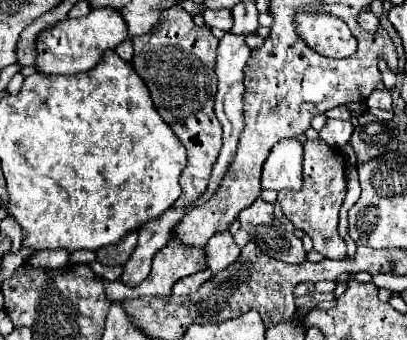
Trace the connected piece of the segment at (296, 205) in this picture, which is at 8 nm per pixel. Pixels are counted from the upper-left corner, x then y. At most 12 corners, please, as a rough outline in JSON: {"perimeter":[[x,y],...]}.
{"perimeter":[[303,143],[303,185],[277,201],[327,259],[345,259],[337,231],[345,159]]}

